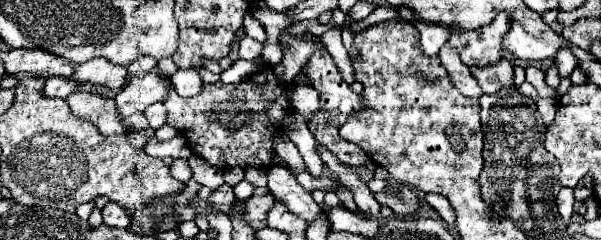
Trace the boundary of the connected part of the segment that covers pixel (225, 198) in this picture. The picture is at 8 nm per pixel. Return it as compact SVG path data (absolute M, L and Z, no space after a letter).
M223 185L217 191L213 191L207 201L213 203L213 207L217 207L217 211L225 211L227 215L231 215L233 213L233 205L235 205L233 188Z

